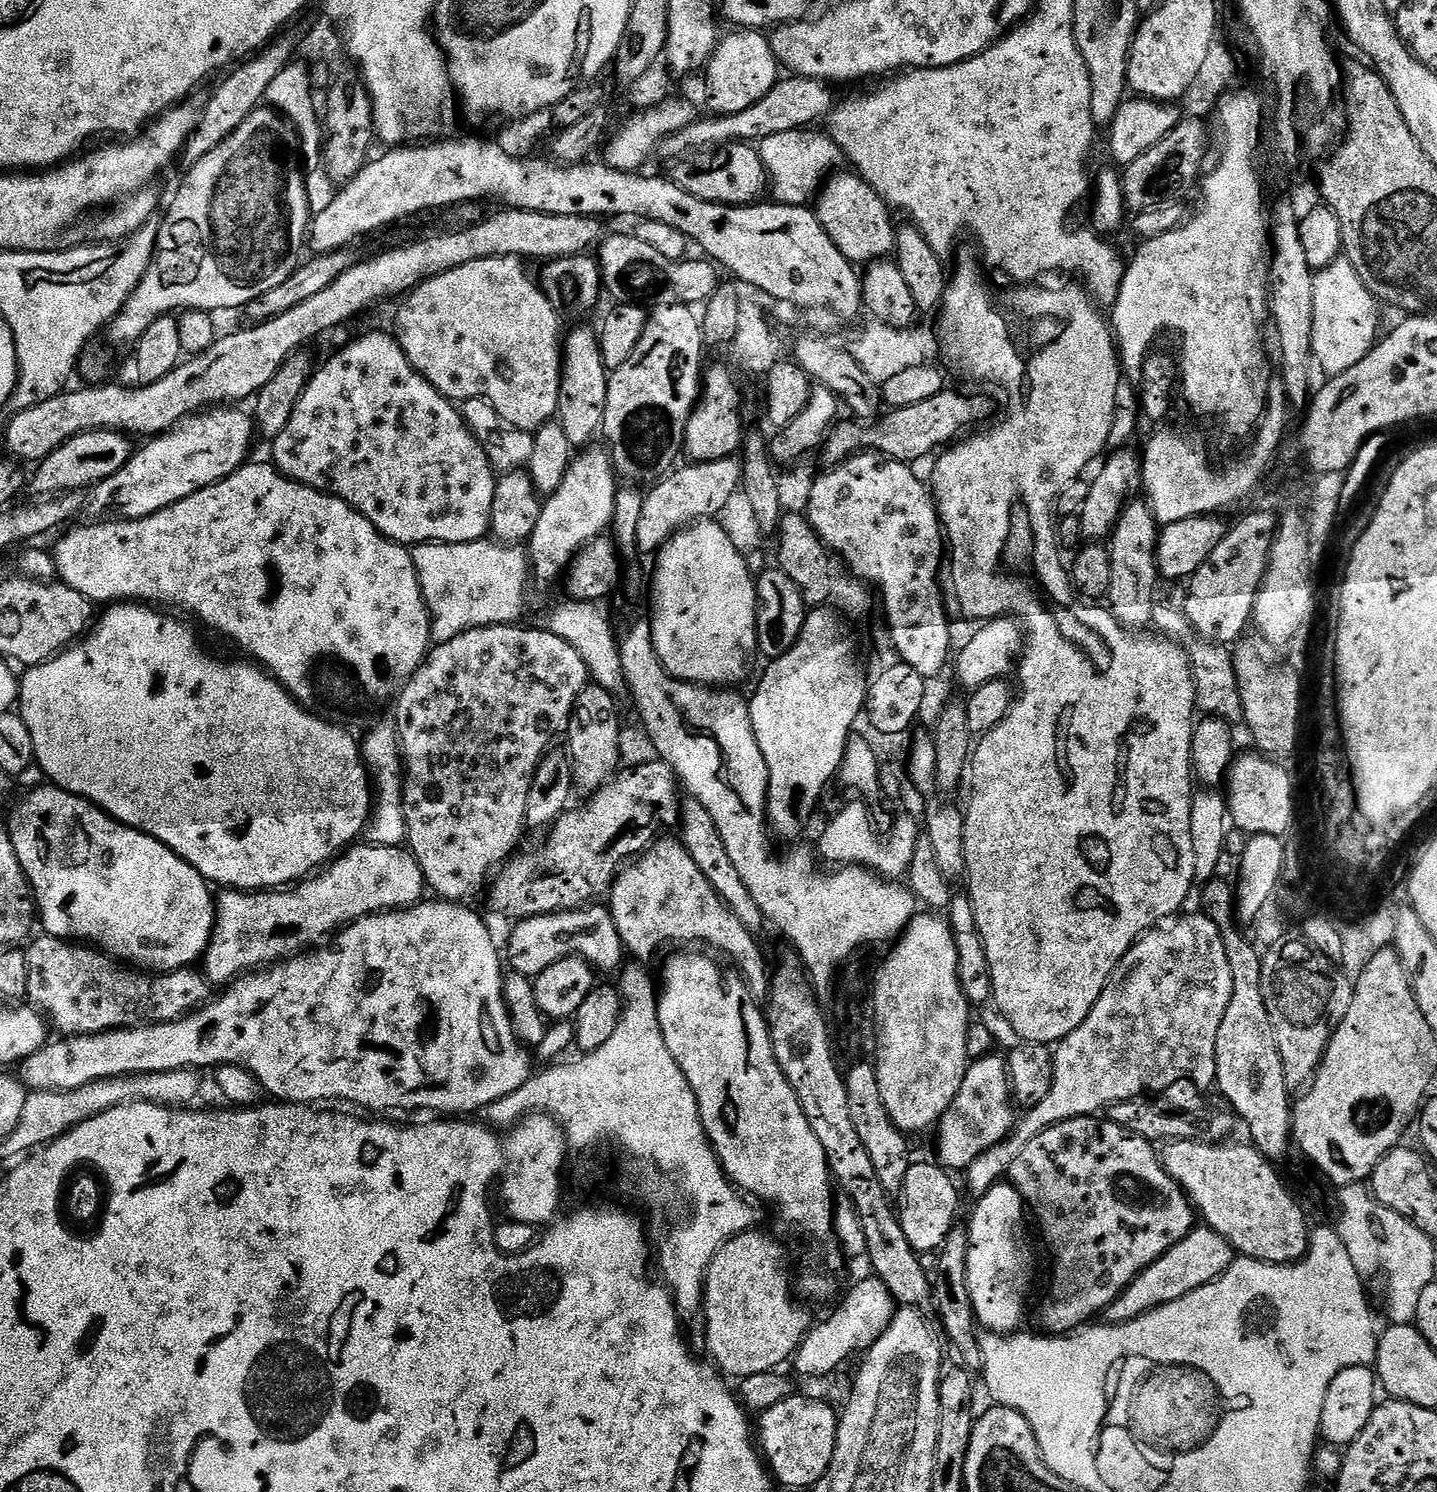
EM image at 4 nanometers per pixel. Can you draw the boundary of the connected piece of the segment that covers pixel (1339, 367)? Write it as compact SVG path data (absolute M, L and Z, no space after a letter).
M1341 256L1330 266L1319 269L1314 275L1314 334L1312 335L1312 354L1315 363L1325 372L1325 377L1331 378L1350 370L1350 366L1358 366L1366 354L1376 347L1380 332L1381 305L1375 296L1362 286L1362 278L1358 278L1358 270L1350 266L1347 256Z

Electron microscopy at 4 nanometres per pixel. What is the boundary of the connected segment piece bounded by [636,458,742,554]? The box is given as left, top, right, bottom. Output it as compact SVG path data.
M739 459L715 460L687 467L680 466L669 472L645 495L636 539L636 546L641 553L659 553L664 543L672 539L677 532L719 517L716 515L731 502L732 495L741 491L742 464Z

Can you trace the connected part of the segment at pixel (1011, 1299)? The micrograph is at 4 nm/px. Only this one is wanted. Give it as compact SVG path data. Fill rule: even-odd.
M997 1182L985 1196L979 1197L975 1201L976 1209L972 1212L972 1222L967 1223L968 1230L968 1285L970 1286L970 1298L972 1305L976 1311L976 1318L981 1329L989 1332L998 1332L1001 1334L1012 1334L1021 1327L1020 1324L1024 1320L1024 1307L1028 1304L1028 1287L1031 1286L1032 1280L1028 1276L1024 1276L1024 1252L1020 1247L1024 1244L1024 1216L1026 1217L1026 1205L1024 1199L1018 1194L1018 1190L1011 1182Z

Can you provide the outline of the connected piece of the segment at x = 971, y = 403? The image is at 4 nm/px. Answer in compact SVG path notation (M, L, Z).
M945 390L939 392L934 398L926 398L926 402L918 402L914 406L897 408L889 411L887 414L889 415L888 420L882 424L872 424L876 422L856 422L860 424L837 423L832 431L829 432L828 439L822 445L825 465L835 466L837 464L845 464L852 456L858 456L861 452L869 450L879 452L882 456L889 456L892 460L902 460L905 462L920 460L923 456L928 455L931 457L937 450L947 449L961 438L967 437L973 430L979 429L981 427L979 424L983 420L991 418L992 404L984 396L967 396L964 392Z

